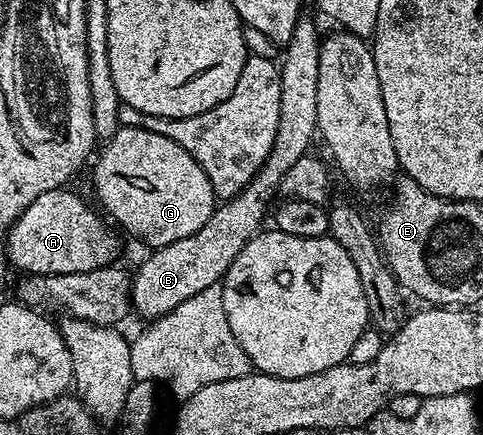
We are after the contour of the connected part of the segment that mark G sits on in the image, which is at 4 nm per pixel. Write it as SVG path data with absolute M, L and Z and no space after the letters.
M125 125L102 148L98 150L99 158L98 153L94 158L91 181L99 195L102 212L124 234L127 232L157 250L201 231L215 214L217 198L209 175L205 175L201 163L197 163L185 147L173 143L173 139L157 135L157 131Z

